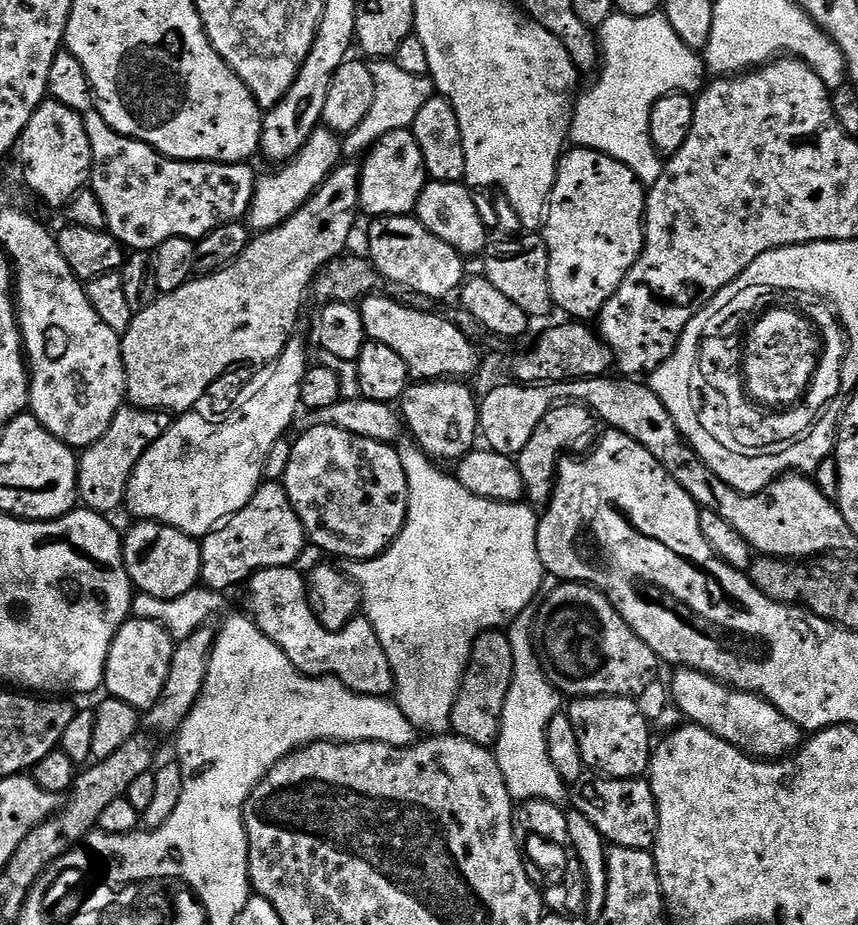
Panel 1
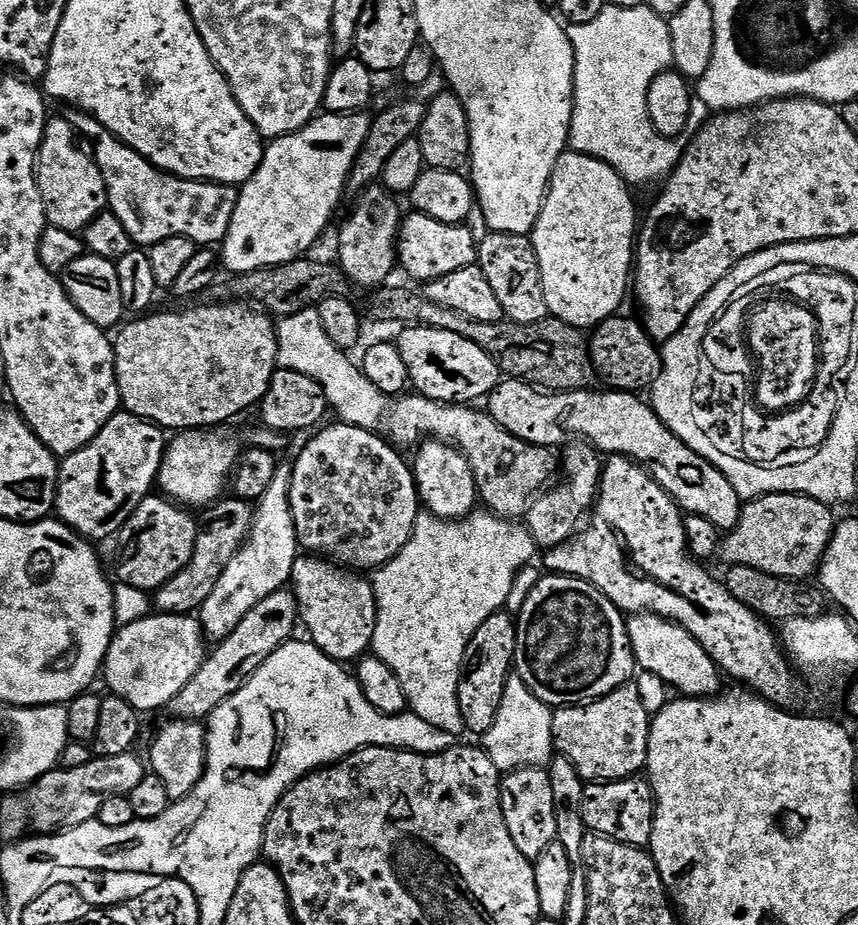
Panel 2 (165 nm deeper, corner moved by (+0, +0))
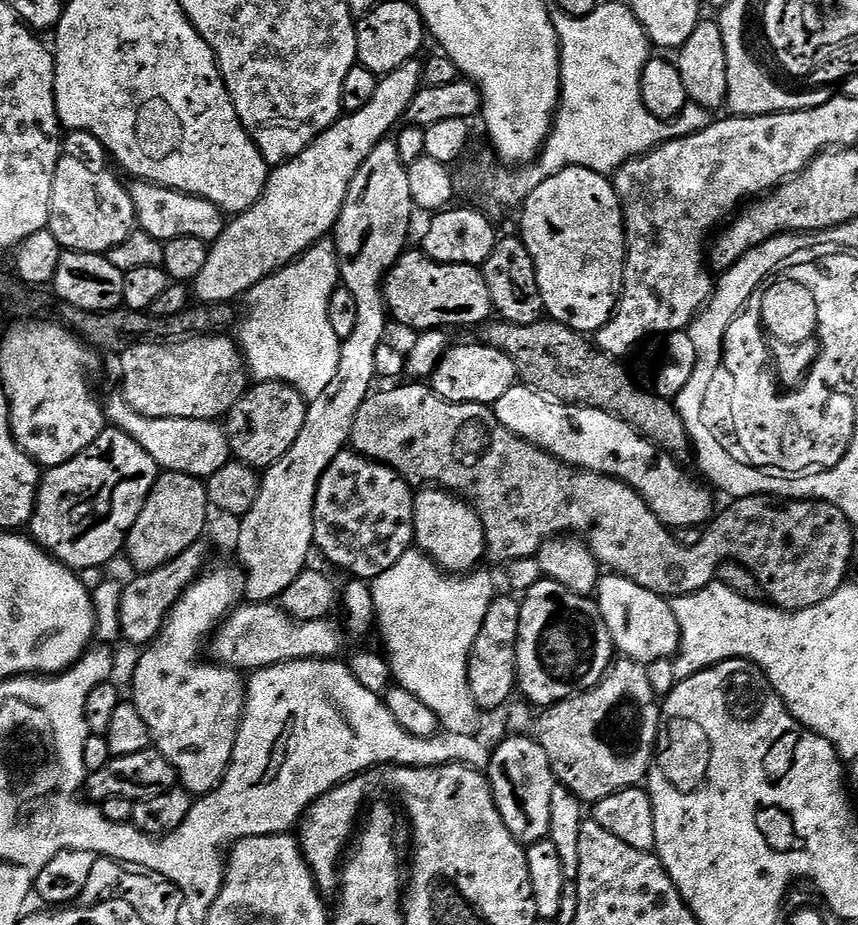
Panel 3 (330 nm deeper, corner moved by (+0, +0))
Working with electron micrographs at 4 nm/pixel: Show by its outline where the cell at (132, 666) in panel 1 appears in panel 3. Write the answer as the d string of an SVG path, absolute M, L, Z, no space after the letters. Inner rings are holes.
M244 602L224 617L210 644L223 667L237 670L259 670L291 660L330 660L339 657L346 639L341 625L332 623L331 619L296 620L276 602Z

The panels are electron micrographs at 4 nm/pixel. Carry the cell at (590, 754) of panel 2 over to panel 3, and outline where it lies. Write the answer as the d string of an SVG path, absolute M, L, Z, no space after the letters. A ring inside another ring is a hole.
M620 658L613 663L606 675L598 682L598 686L589 688L587 692L577 692L569 700L563 700L557 704L547 705L544 712L538 716L538 728L540 724L540 733L538 739L542 750L546 750L546 758L550 758L552 773L556 775L557 781L563 787L568 788L574 793L581 802L595 802L606 798L610 794L620 792L624 788L634 788L645 783L649 768L652 767L652 757L656 755L656 737L660 735L660 713L662 711L661 701L658 699L654 686L650 686L650 678L645 665L636 663L635 660Z

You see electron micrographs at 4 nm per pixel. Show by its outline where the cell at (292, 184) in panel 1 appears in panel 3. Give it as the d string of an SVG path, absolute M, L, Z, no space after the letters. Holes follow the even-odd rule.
M419 59L398 66L398 70L379 77L374 98L370 98L370 102L366 102L362 110L341 115L340 119L335 120L321 136L317 136L308 144L306 150L302 150L302 154L298 154L293 160L287 160L284 164L275 165L269 171L268 181L258 202L254 202L254 206L250 206L235 218L229 219L224 233L211 241L206 266L202 266L202 274L198 274L198 278L194 281L195 299L197 296L200 299L197 301L204 306L235 301L235 296L243 297L255 284L262 282L268 276L273 276L291 260L297 260L307 248L313 248L315 244L321 243L327 237L324 235L327 232L329 235L335 229L354 174L358 174L362 162L370 158L370 150L381 144L391 133L388 131L392 127L395 129L407 117L410 102L414 102L421 87L422 64Z

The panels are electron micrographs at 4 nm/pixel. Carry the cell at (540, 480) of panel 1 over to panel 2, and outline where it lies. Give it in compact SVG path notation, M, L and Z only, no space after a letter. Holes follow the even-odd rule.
M569 443L563 449L563 451L565 450L564 460L562 456L564 481L557 488L552 486L539 493L526 509L527 530L531 534L532 541L536 544L537 549L540 550L556 548L559 544L566 544L573 536L577 535L578 529L581 527L580 519L583 516L585 519L586 513L595 505L596 494L600 491L601 453L597 452L595 446L590 443L572 443Z

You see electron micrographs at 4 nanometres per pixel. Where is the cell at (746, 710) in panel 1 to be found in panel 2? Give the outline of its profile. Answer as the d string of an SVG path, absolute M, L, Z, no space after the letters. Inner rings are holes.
M636 614L627 621L628 641L640 672L658 674L662 682L676 688L684 698L712 698L721 691L721 673L706 650L684 628L660 616Z

